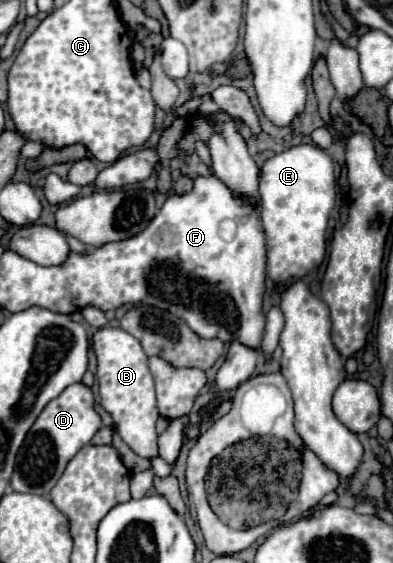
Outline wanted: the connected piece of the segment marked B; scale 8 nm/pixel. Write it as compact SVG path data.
M103 327L93 335L93 351L97 355L97 381L101 407L113 417L115 431L121 439L139 455L157 455L157 433L155 423L159 419L155 403L155 385L147 367L147 355L141 343L119 327Z

